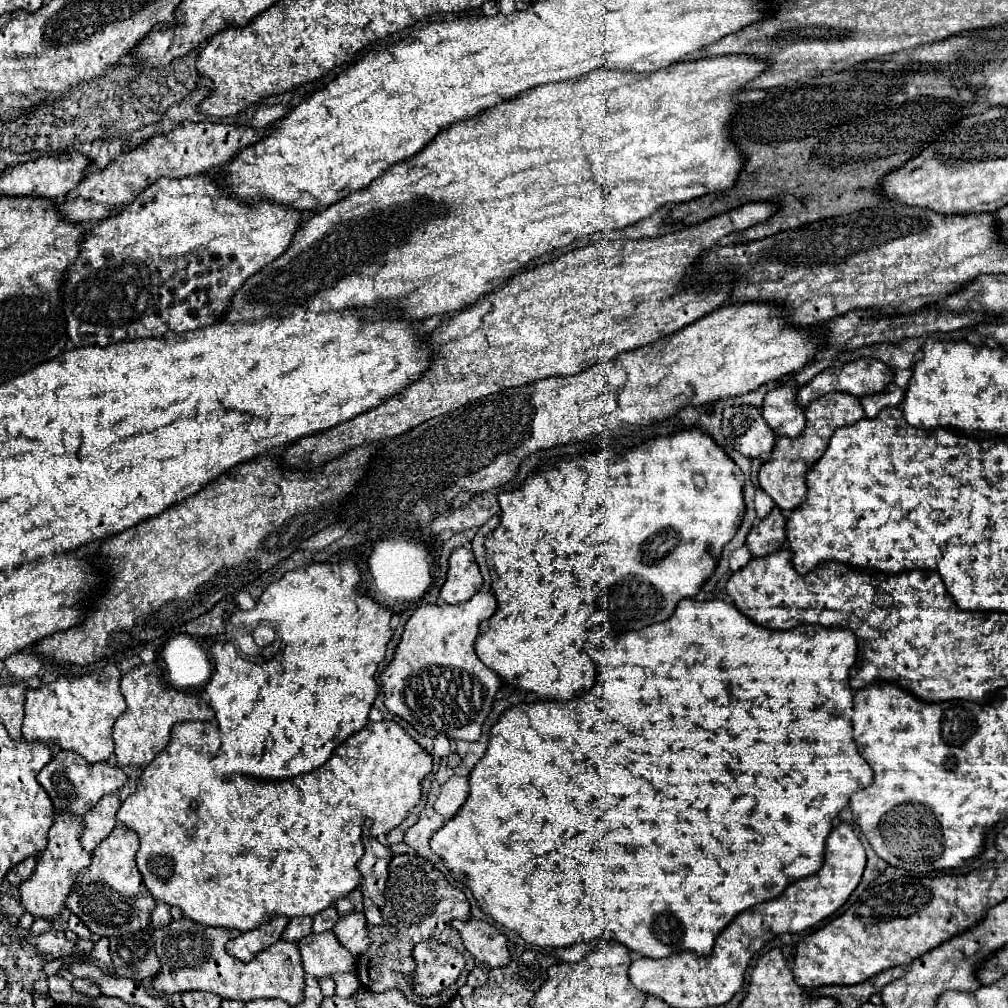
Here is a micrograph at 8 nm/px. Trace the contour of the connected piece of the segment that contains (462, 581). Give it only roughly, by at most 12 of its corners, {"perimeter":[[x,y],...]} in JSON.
{"perimeter":[[458,547],[450,555],[444,603],[472,599],[482,587],[474,553]]}

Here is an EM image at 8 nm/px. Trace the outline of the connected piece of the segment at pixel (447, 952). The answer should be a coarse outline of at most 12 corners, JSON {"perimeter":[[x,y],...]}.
{"perimeter":[[434,939],[414,949],[414,993],[450,987],[464,957]]}

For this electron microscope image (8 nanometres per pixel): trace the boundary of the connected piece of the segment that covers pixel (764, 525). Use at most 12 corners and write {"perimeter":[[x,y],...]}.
{"perimeter":[[778,507],[752,527],[746,545],[754,557],[788,545]]}

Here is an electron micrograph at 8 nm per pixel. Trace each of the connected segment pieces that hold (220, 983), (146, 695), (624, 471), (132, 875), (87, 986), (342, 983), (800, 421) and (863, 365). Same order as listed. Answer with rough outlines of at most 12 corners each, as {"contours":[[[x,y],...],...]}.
{"contours":[[[190,919],[156,929],[164,995],[304,1001],[298,943],[242,963],[236,929]],[[154,663],[120,687],[116,765],[146,767],[176,723],[214,719],[202,697],[166,687]],[[698,427],[528,461],[486,539],[504,684],[672,615],[742,523]],[[116,827],[66,907],[100,937],[150,925],[138,835]],[[75,978],[72,987],[88,997],[98,997],[100,987],[90,979]],[[342,973],[332,977],[336,981],[336,995],[352,997],[360,989],[356,973]],[[796,383],[764,397],[762,417],[776,437],[796,439],[806,427]],[[858,359],[818,373],[800,387],[798,405],[832,391],[876,395],[894,371]]]}

